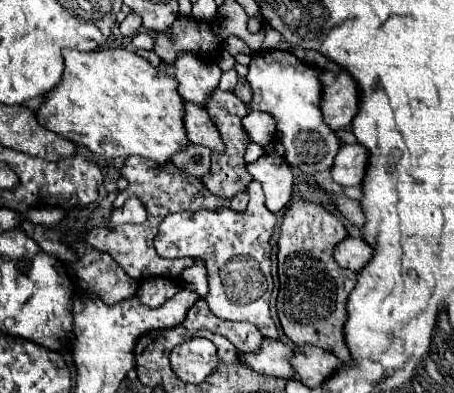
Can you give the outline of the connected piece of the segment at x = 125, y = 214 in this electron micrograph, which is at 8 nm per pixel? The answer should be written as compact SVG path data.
M136 196L128 198L122 208L116 208L116 210L112 212L112 226L122 224L122 222L140 224L140 222L144 222L144 220L146 220L146 210L144 210L142 202L140 202Z

